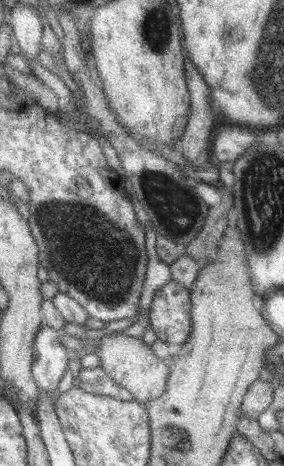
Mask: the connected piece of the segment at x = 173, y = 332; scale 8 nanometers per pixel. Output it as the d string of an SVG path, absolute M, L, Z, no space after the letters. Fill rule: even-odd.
M171 281L154 296L150 308L150 325L158 339L168 345L184 345L192 332L191 290Z

